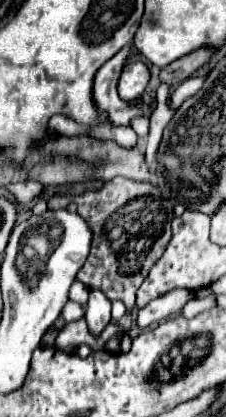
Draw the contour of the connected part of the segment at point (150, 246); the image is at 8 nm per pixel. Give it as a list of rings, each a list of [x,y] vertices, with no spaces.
[[[115,177],[97,191],[83,191],[79,195],[55,193],[47,203],[51,207],[75,203],[77,213],[93,229],[91,253],[77,279],[87,289],[103,291],[111,301],[123,301],[127,305],[127,311],[131,311],[135,307],[135,293],[139,285],[143,283],[155,261],[163,255],[171,239],[173,203],[161,197],[159,187],[127,177]]]

